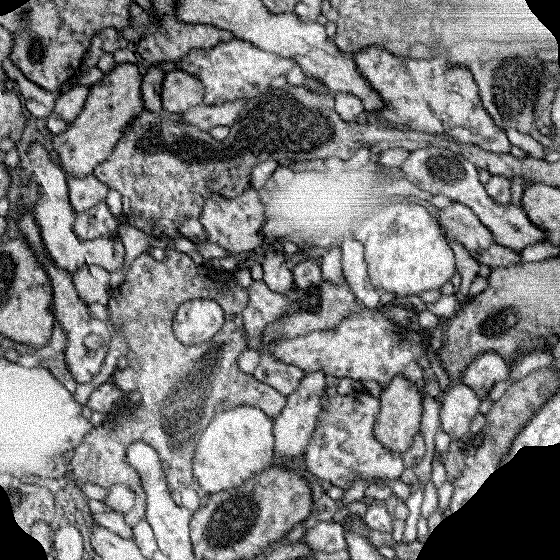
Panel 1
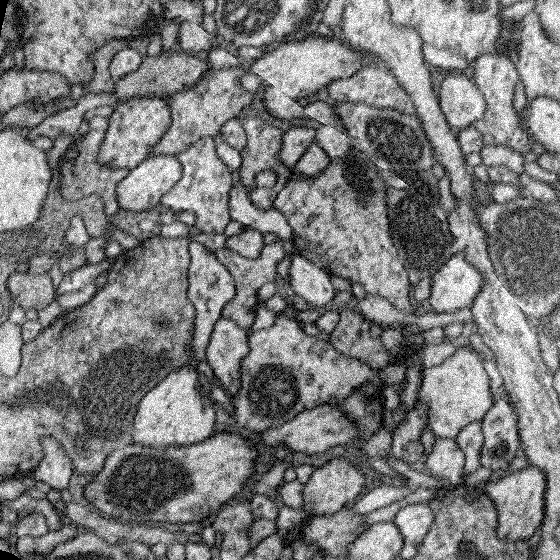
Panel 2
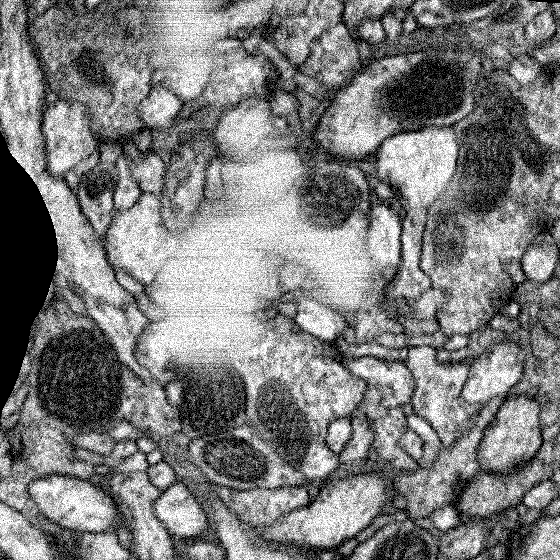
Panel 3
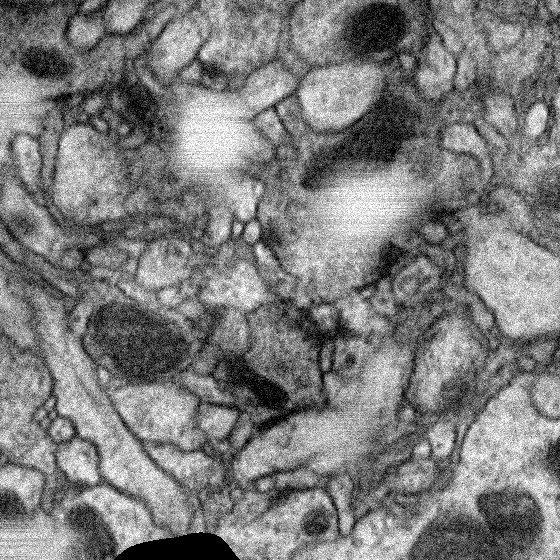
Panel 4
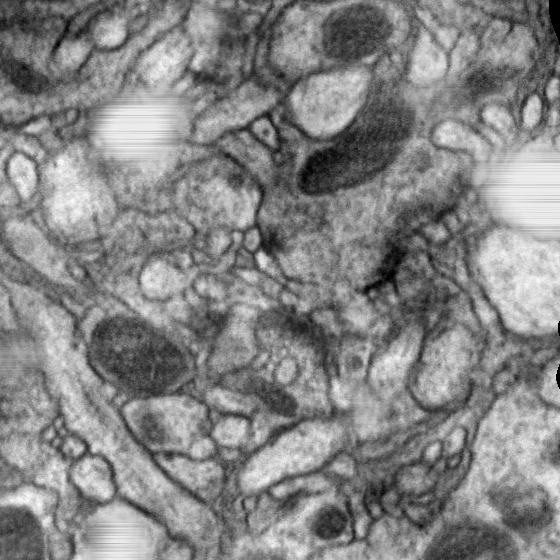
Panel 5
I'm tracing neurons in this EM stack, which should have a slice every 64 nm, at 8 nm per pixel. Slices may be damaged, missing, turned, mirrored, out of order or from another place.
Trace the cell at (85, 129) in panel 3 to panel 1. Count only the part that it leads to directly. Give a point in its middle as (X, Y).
(550, 209)

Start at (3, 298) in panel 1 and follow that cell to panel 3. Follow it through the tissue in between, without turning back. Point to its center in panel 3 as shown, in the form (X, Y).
(510, 443)

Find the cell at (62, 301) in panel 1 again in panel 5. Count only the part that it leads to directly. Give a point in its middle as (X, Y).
(413, 273)

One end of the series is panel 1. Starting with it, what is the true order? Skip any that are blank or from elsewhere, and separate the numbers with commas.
1, 4, 5, 2, 3

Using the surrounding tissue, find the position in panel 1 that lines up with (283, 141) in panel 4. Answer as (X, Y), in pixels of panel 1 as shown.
(261, 371)

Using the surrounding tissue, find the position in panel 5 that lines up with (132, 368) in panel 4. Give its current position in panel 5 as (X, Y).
(139, 381)

